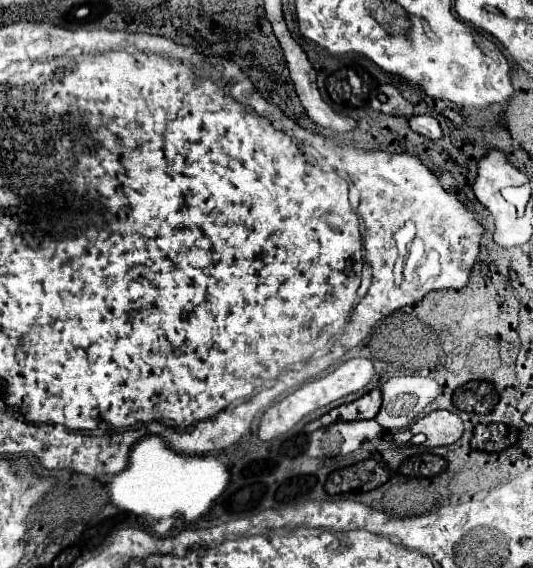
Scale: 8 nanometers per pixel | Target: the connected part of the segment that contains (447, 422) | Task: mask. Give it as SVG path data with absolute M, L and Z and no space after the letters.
M436 410L412 424L408 430L394 436L394 442L400 446L408 446L410 438L416 434L424 434L428 446L446 446L454 444L462 436L462 420L446 410Z

